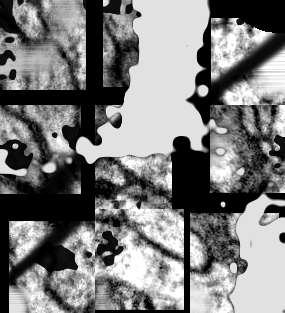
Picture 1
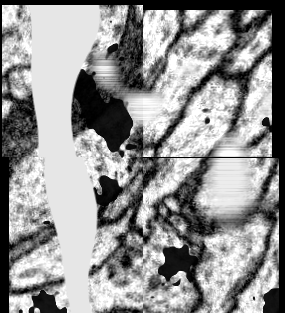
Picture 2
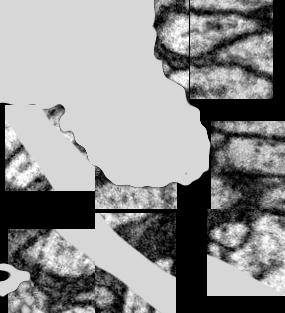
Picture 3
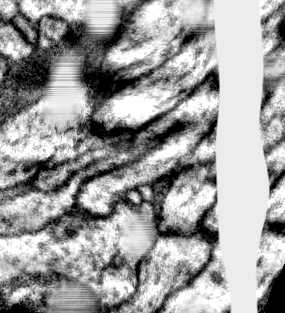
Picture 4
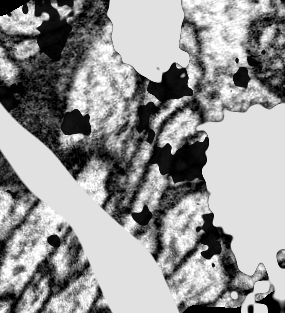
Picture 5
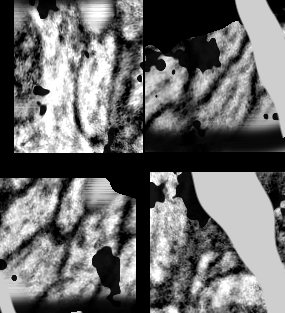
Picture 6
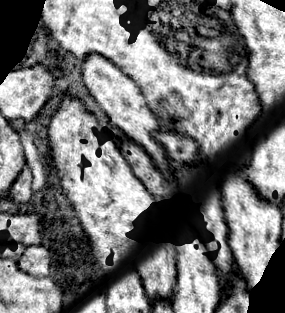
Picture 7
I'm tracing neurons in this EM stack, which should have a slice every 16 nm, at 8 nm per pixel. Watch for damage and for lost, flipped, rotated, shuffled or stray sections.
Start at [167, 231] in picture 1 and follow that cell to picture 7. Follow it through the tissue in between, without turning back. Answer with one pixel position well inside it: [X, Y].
[118, 96]

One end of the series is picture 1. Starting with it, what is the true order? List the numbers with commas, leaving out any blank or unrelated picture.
1, 6, 7, 2, 3, 4, 5

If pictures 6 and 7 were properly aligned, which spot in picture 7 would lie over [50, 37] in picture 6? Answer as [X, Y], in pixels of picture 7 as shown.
[183, 81]

